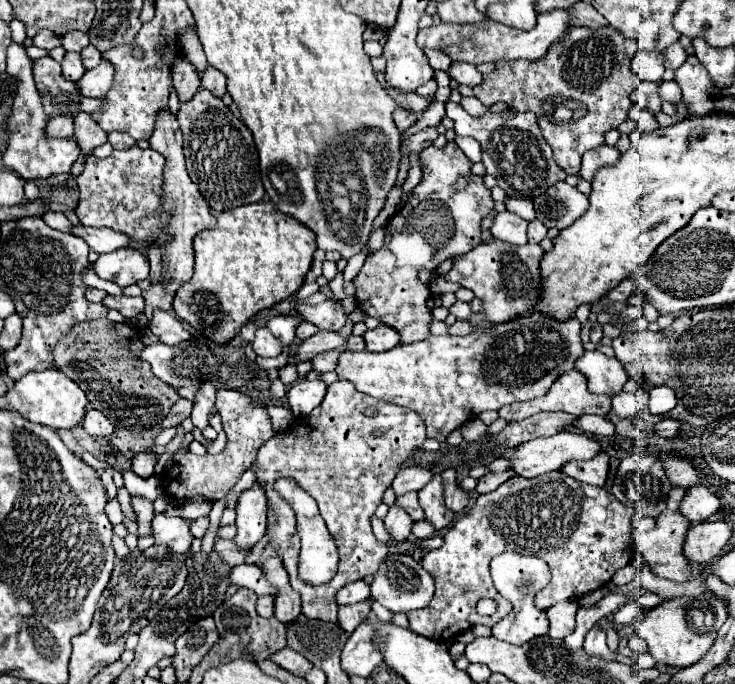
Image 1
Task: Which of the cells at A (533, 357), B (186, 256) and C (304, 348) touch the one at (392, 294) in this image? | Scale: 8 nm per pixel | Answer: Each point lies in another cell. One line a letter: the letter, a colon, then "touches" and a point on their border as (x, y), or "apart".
A: touches (415, 341)
B: apart
C: apart

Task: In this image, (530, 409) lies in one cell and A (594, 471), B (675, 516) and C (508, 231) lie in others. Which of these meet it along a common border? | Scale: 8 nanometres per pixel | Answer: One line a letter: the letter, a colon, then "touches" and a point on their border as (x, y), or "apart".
A: apart
B: apart
C: apart

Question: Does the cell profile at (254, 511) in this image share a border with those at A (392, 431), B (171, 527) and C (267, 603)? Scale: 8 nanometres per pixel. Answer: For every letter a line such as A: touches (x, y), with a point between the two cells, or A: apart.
A: touches (265, 493)
B: apart
C: apart

